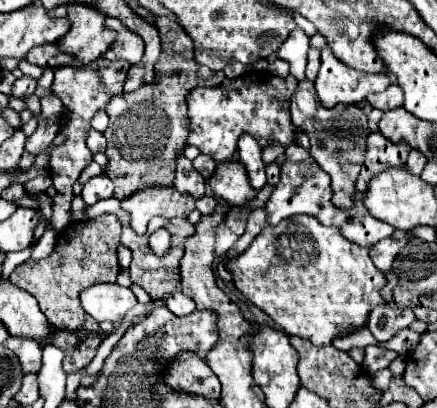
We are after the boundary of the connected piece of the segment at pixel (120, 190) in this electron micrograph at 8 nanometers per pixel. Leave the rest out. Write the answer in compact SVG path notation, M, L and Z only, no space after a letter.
M157 17L155 23L161 35L161 57L155 63L155 79L145 87L131 93L121 93L117 97L143 97L143 117L135 127L133 115L125 111L109 111L109 125L103 131L107 139L107 177L115 183L115 199L127 199L133 193L147 187L173 187L173 159L177 151L183 151L189 135L187 117L187 93L197 87L217 87L225 79L223 71L203 69L193 59L193 43L179 27L177 21L167 17Z

